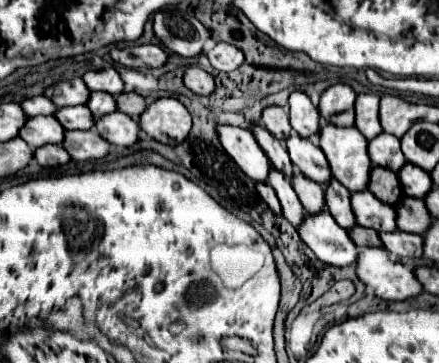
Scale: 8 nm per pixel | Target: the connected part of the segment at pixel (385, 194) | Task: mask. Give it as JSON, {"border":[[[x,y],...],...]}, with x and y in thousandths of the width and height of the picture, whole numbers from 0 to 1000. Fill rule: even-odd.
{"border":[[[850,460],[845,471],[845,515],[841,526],[886,565],[909,565],[923,543],[909,488],[895,471],[882,471],[872,460]]]}

